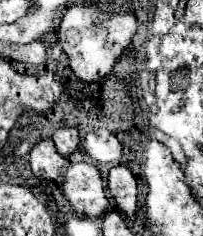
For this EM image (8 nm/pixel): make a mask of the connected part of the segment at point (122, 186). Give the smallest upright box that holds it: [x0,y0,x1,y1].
[108,164,138,220]

